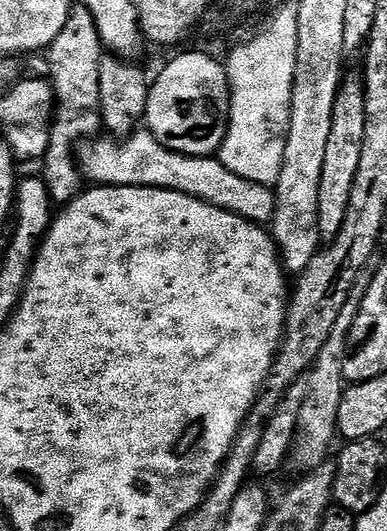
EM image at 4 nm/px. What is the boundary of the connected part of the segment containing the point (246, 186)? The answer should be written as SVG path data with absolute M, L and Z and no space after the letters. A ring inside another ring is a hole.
M137 131L123 140L111 135L89 140L82 149L82 172L97 186L137 185L185 193L256 225L267 226L276 211L276 195L269 186L234 175L215 156L191 157L170 151L147 131Z

